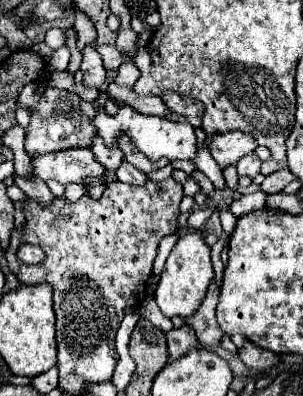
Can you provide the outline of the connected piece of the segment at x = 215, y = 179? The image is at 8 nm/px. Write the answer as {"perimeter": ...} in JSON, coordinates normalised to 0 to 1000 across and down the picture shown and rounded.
{"perimeter":[[[647,326],[647,346],[653,346],[653,371],[660,371],[660,376],[653,376],[660,391],[647,391],[647,402],[640,402],[647,422],[706,462],[713,477],[746,477],[739,447],[733,447],[733,427],[713,417],[713,407],[693,396],[686,371],[673,366],[673,351],[680,351],[673,331],[667,331],[667,326]]]}

